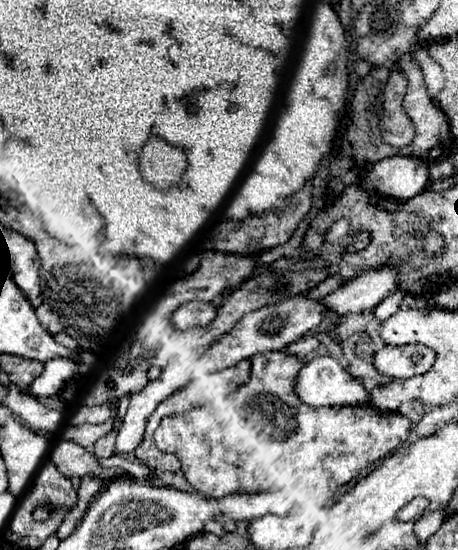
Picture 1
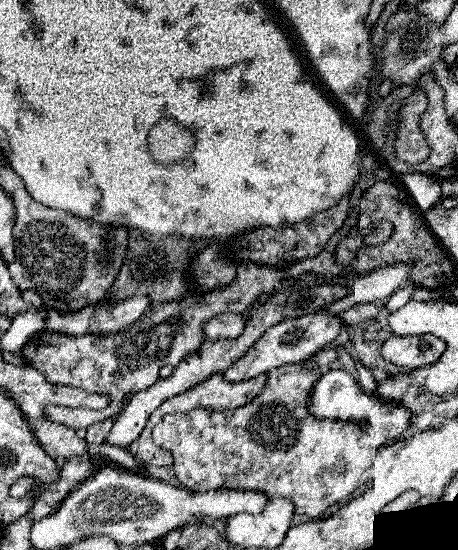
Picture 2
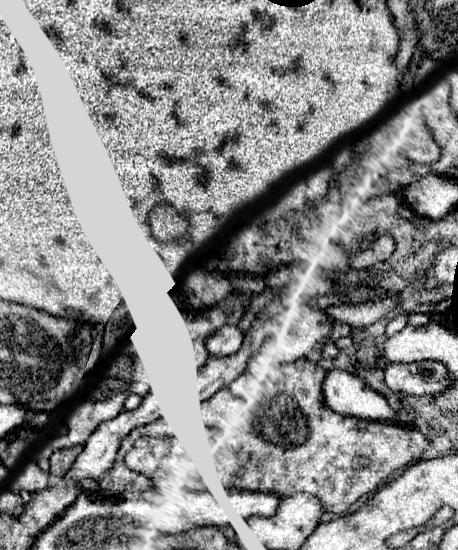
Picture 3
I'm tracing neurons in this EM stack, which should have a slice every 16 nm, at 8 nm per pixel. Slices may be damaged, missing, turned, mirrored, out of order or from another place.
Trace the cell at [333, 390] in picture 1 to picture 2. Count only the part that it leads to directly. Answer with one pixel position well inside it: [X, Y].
[338, 396]

